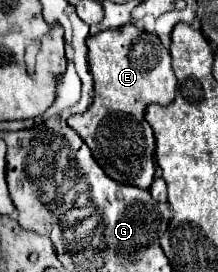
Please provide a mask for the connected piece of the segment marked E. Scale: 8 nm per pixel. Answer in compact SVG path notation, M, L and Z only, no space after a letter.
M132 23L100 31L86 41L90 73L94 77L94 103L80 115L72 115L66 123L72 127L82 141L90 147L92 157L104 169L104 173L124 185L134 185L140 189L148 189L154 179L154 131L144 119L144 109L152 103L170 105L176 95L176 75L172 69L172 59L168 49L160 43L158 35L148 33Z

